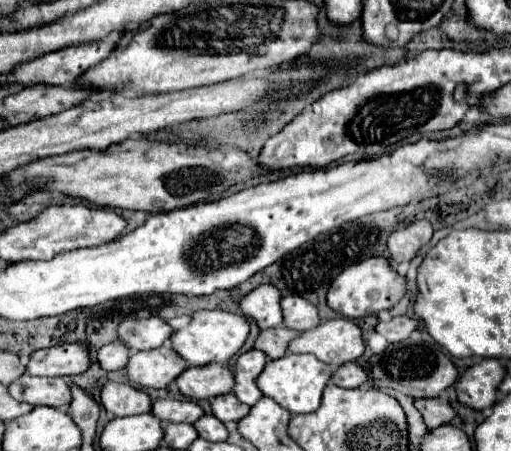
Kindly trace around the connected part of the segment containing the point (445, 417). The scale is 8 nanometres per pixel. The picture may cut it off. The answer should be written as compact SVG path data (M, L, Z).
M445 397L417 399L415 407L423 415L423 421L425 421L427 429L435 429L435 427L447 425L455 417L455 411L449 407L449 401Z

